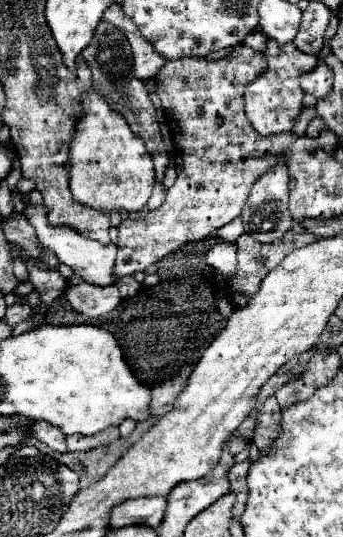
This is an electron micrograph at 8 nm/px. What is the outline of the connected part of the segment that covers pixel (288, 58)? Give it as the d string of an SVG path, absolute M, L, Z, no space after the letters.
M273 39L267 41L267 47L263 51L267 67L261 75L257 75L245 89L245 113L257 133L261 135L273 135L273 133L287 133L293 129L293 119L299 115L303 107L303 89L299 85L299 75L313 69L317 65L315 55L307 55L299 51L293 43L279 47Z

